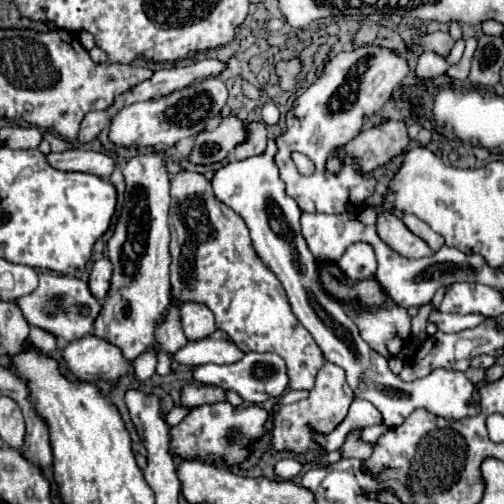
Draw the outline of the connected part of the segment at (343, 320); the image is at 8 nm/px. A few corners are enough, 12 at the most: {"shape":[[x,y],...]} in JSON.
{"shape":[[264,154],[224,164],[212,188],[326,362],[384,424],[416,408],[476,416],[474,384],[438,368],[412,382],[320,288],[302,210]]}

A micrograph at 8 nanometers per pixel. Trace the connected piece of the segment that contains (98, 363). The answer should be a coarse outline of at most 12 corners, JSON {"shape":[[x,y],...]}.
{"shape":[[94,334],[62,358],[82,382],[116,382],[132,370],[118,346]]}

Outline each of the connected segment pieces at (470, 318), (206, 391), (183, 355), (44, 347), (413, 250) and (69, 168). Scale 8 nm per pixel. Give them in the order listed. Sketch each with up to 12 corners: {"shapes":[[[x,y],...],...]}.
{"shapes":[[[434,310],[428,320],[442,332],[476,328],[484,316],[444,314]],[[190,384],[182,390],[182,406],[226,400],[216,386]],[[222,330],[174,354],[186,366],[234,364],[244,352]],[[30,328],[30,340],[46,354],[58,348],[50,332]],[[380,212],[378,232],[406,258],[432,254],[428,244],[394,214]],[[94,150],[50,152],[48,164],[108,180],[114,158]]]}

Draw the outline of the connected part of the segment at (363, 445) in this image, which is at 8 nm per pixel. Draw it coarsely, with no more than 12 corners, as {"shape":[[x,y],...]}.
{"shape":[[352,430],[340,446],[342,458],[368,460],[374,444],[360,438],[362,430]]}

